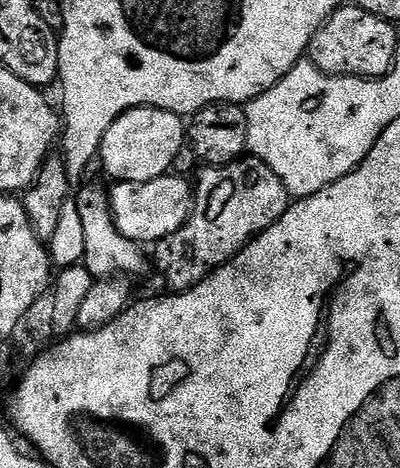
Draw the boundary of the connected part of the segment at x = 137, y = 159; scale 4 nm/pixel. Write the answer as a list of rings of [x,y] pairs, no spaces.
[[[134,107],[123,111],[106,129],[106,137],[100,146],[99,162],[104,162],[104,171],[116,183],[145,183],[169,174],[173,170],[179,151],[186,145],[186,123],[183,118],[157,107]]]

